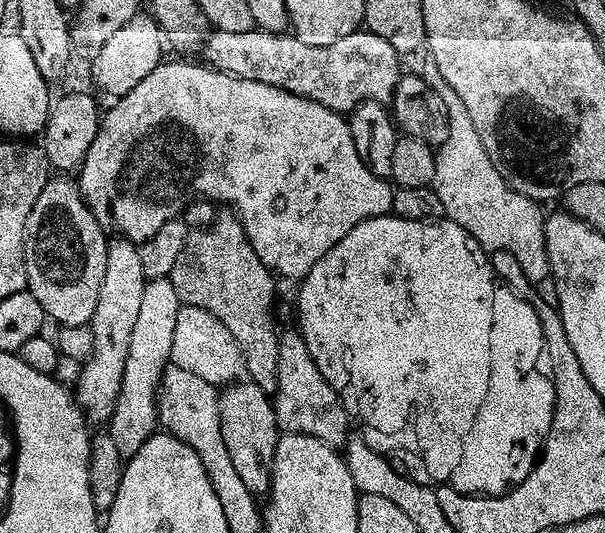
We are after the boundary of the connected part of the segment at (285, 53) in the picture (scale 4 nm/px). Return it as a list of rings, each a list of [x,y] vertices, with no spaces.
[[[259,28],[246,34],[217,30],[207,39],[202,54],[222,74],[282,88],[345,116],[351,116],[367,102],[391,103],[402,77],[402,55],[390,48],[382,36],[367,32],[345,36],[338,40],[338,44],[330,44],[326,48],[314,48],[310,44],[302,44],[302,40],[291,33],[265,34]]]

